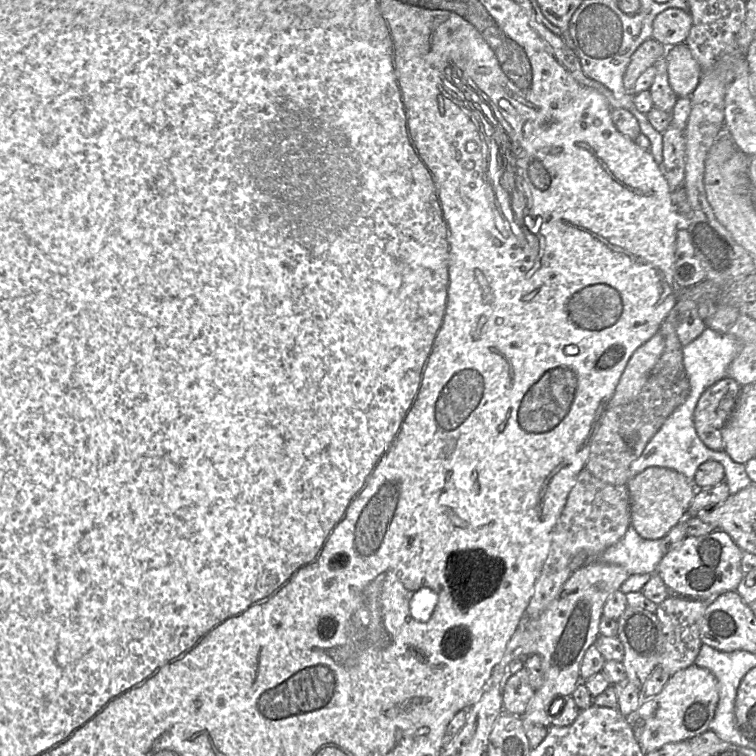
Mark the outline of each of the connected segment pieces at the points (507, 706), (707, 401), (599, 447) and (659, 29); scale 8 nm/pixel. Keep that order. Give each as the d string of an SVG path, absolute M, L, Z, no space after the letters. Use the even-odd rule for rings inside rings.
M528 669L510 675L502 688L503 711L515 716L522 716L534 690L529 684Z
M730 377L722 378L708 387L694 410L694 426L706 447L723 450L722 429L734 410L741 386Z
M673 307L658 330L664 338L665 348L646 384L629 403L608 407L596 426L585 468L604 483L627 485L631 463L640 457L650 439L689 395L690 383L684 368L682 345L676 327L677 311Z
M668 8L659 13L652 26L652 38L666 48L685 43L692 26L692 18L688 11Z

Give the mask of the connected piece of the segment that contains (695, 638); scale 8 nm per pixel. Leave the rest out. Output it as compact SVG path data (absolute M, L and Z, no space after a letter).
M670 594L657 605L655 614L660 621L663 634L662 654L658 666L670 675L695 664L703 643L700 638L700 628L707 606L703 600L676 594Z

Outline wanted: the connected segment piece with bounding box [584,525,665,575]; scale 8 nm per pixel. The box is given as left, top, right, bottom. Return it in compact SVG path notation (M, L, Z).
M630 525L619 542L604 552L589 555L585 564L603 563L623 567L629 575L653 574L665 555L663 551L663 538L649 540L642 538Z

